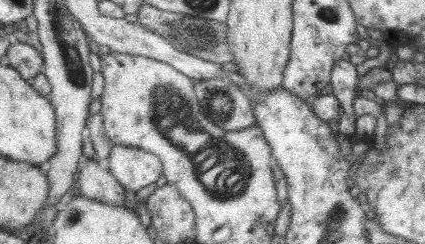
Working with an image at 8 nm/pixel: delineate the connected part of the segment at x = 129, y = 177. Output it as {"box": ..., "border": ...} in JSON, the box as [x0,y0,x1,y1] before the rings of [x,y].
{"box":[107,144,163,192],"border":[[[116,144],[110,149],[107,166],[125,190],[135,192],[160,179],[163,170],[156,155]]]}

